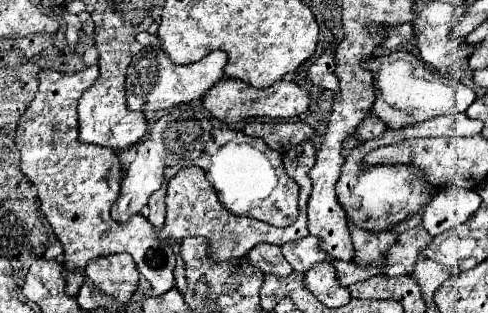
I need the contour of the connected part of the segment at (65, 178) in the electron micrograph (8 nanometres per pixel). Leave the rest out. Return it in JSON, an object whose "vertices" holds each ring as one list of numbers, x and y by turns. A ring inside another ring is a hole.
{"vertices":[[98,64,86,70,64,74,46,68,38,74,40,86,22,114,16,128,16,144,20,150,20,168,38,190,42,212,50,222,54,234,64,244,64,278,66,292,78,294,84,282,84,268,92,258,114,252,128,252,140,274,150,282,156,296,174,288,174,264,180,252,180,242,160,242,154,226,142,216,134,214,130,222,120,224,110,216,110,206,122,184,122,164,118,152,98,144,82,144,78,138,76,106,82,92,98,78]]}

